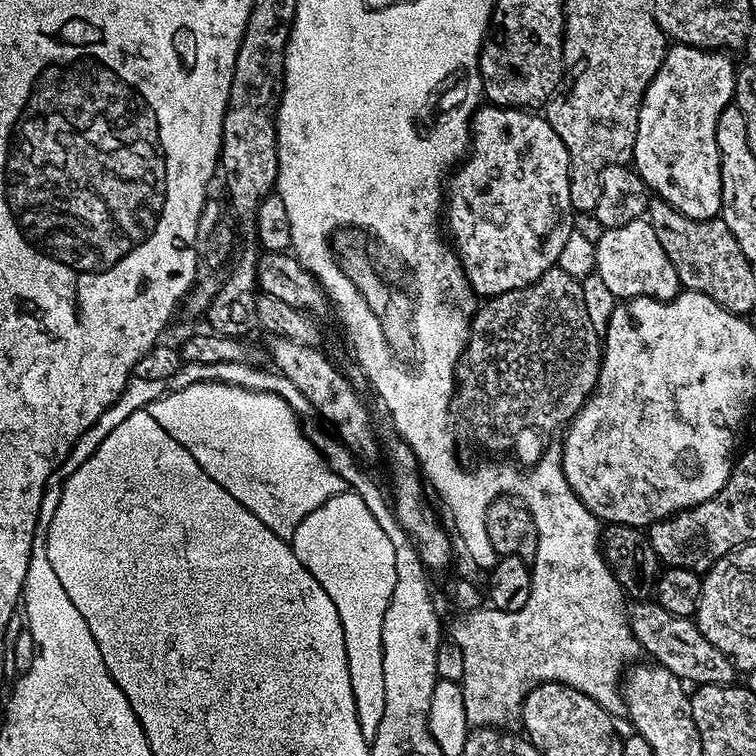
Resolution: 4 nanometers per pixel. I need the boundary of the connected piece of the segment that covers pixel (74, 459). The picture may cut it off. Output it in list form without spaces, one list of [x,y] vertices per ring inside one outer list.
[[[214,362],[213,365],[185,363],[170,378],[157,380],[132,376],[122,390],[122,394],[118,394],[118,402],[114,402],[114,406],[110,406],[105,410],[102,418],[98,418],[98,422],[94,422],[94,426],[90,426],[90,430],[86,430],[86,434],[82,434],[77,438],[70,450],[70,454],[64,460],[64,464],[58,466],[58,470],[54,470],[54,474],[50,474],[42,494],[42,506],[38,510],[38,520],[44,520],[44,525],[47,528],[50,526],[50,522],[54,518],[54,510],[58,510],[58,501],[62,498],[64,484],[70,478],[70,474],[74,474],[74,470],[78,470],[78,466],[82,466],[82,462],[86,462],[86,458],[90,458],[90,454],[94,454],[94,450],[98,450],[98,446],[102,446],[103,440],[110,435],[110,430],[116,429],[123,420],[130,418],[130,414],[143,412],[148,409],[150,402],[162,398],[167,392],[177,392],[191,384],[218,382],[219,384],[233,384],[243,388],[245,384],[248,384],[248,370],[251,365],[250,363],[239,364],[238,362]]]

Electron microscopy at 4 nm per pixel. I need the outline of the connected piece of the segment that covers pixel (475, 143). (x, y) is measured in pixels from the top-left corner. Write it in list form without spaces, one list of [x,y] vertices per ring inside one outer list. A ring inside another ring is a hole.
[[[480,106],[472,114],[470,127],[472,130],[470,151],[447,181],[446,207],[443,209],[442,216],[446,221],[446,232],[450,237],[450,243],[464,268],[464,277],[470,282],[472,291],[476,293],[477,297],[487,298],[506,294],[510,290],[522,290],[522,286],[530,286],[534,282],[538,282],[538,278],[542,278],[542,274],[546,274],[546,270],[557,267],[562,246],[573,232],[574,213],[570,202],[570,158],[566,154],[566,146],[562,142],[562,138],[558,138],[558,134],[554,134],[554,126],[550,126],[550,122],[543,115],[532,110]]]

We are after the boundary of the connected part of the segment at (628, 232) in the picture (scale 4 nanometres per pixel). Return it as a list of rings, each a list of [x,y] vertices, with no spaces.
[[[641,218],[634,222],[626,222],[626,226],[603,229],[601,237],[595,243],[596,267],[595,275],[600,275],[604,288],[612,296],[620,296],[621,301],[633,300],[645,296],[651,300],[673,300],[682,291],[678,274],[674,270],[674,262],[666,258],[666,250],[662,250],[662,242],[658,242],[658,234],[654,234],[654,226],[648,224],[647,219]]]

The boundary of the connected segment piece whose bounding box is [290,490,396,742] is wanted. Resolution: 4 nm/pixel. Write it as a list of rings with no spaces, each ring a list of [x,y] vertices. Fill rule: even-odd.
[[[351,490],[339,492],[334,498],[330,498],[318,510],[314,510],[298,526],[298,530],[290,537],[290,543],[298,562],[318,578],[318,586],[330,594],[330,599],[334,602],[334,607],[338,610],[338,618],[342,618],[342,638],[346,646],[346,666],[350,666],[350,687],[354,690],[354,706],[358,710],[358,727],[362,730],[362,738],[372,741],[374,734],[378,734],[378,726],[382,723],[382,710],[386,710],[386,682],[382,674],[382,622],[386,618],[386,606],[390,606],[390,598],[394,594],[394,582],[396,581],[396,571],[394,570],[394,545],[390,543],[390,537],[382,531],[382,526],[378,526],[378,518],[370,514],[370,508],[358,494]]]

